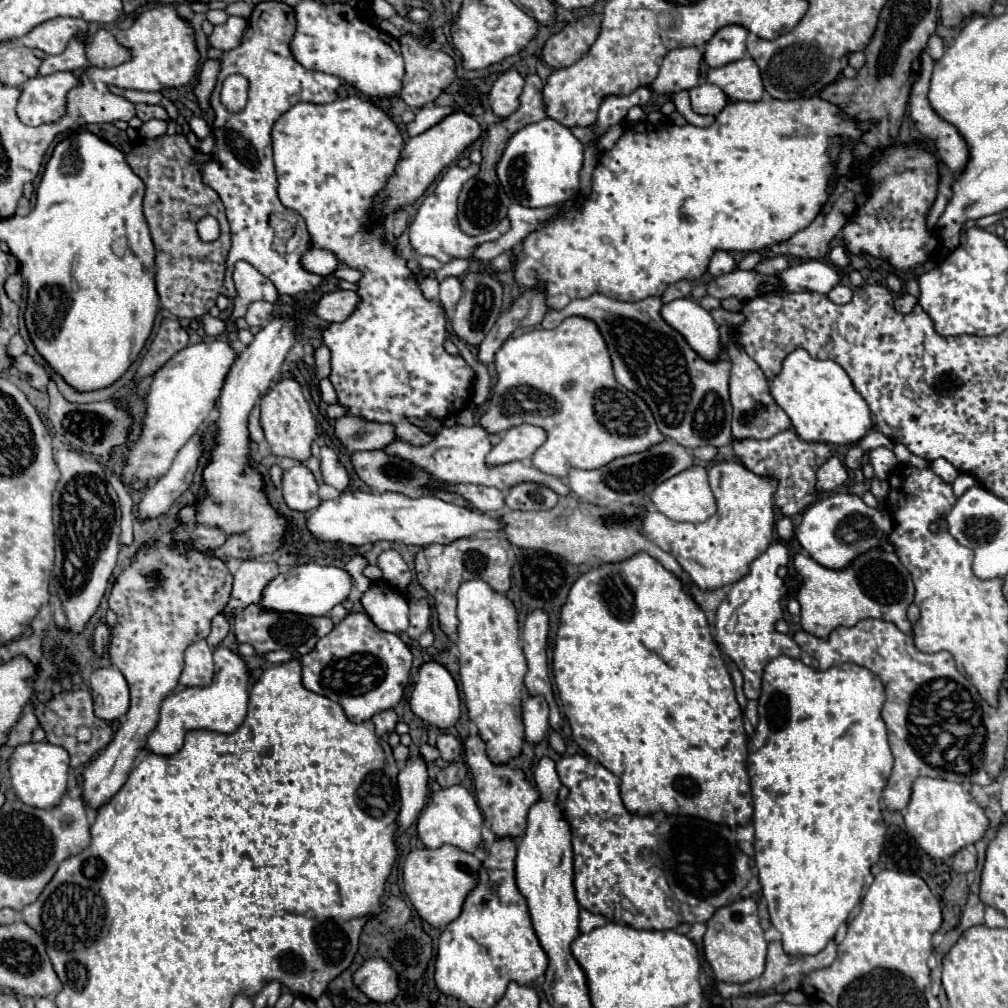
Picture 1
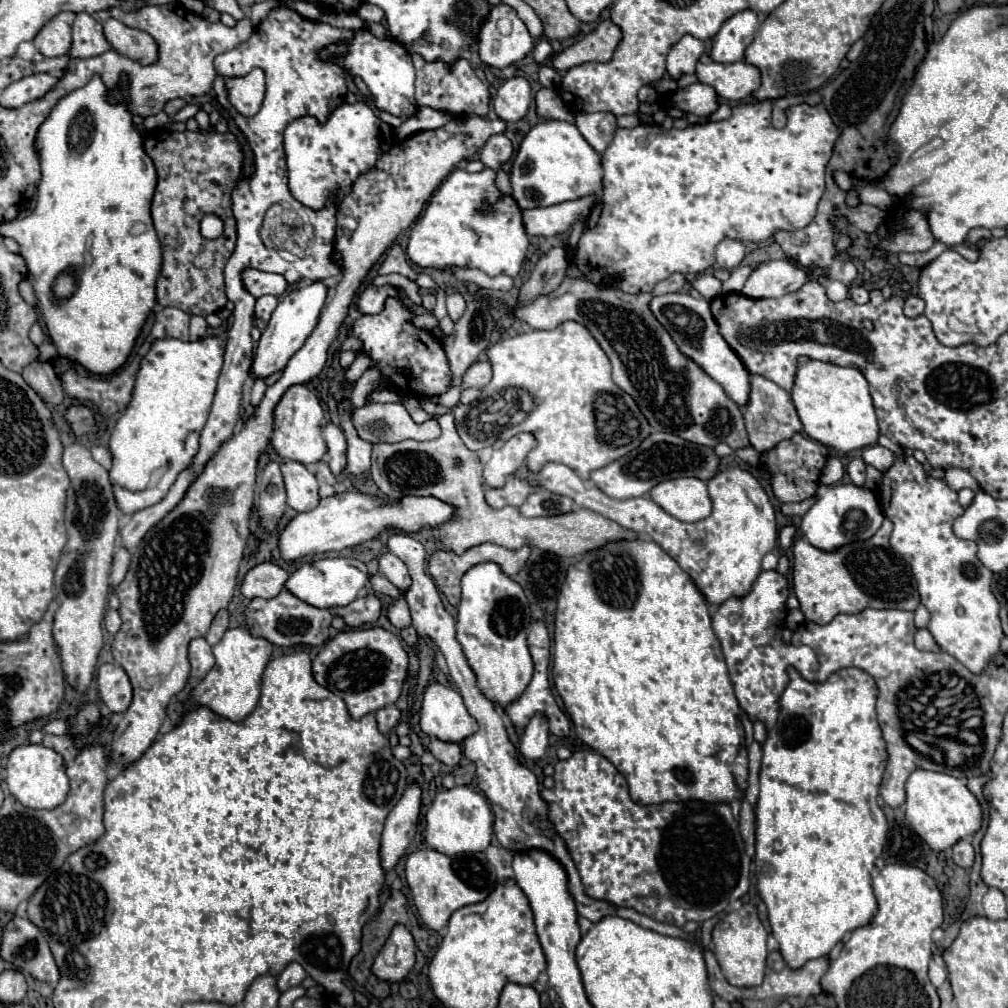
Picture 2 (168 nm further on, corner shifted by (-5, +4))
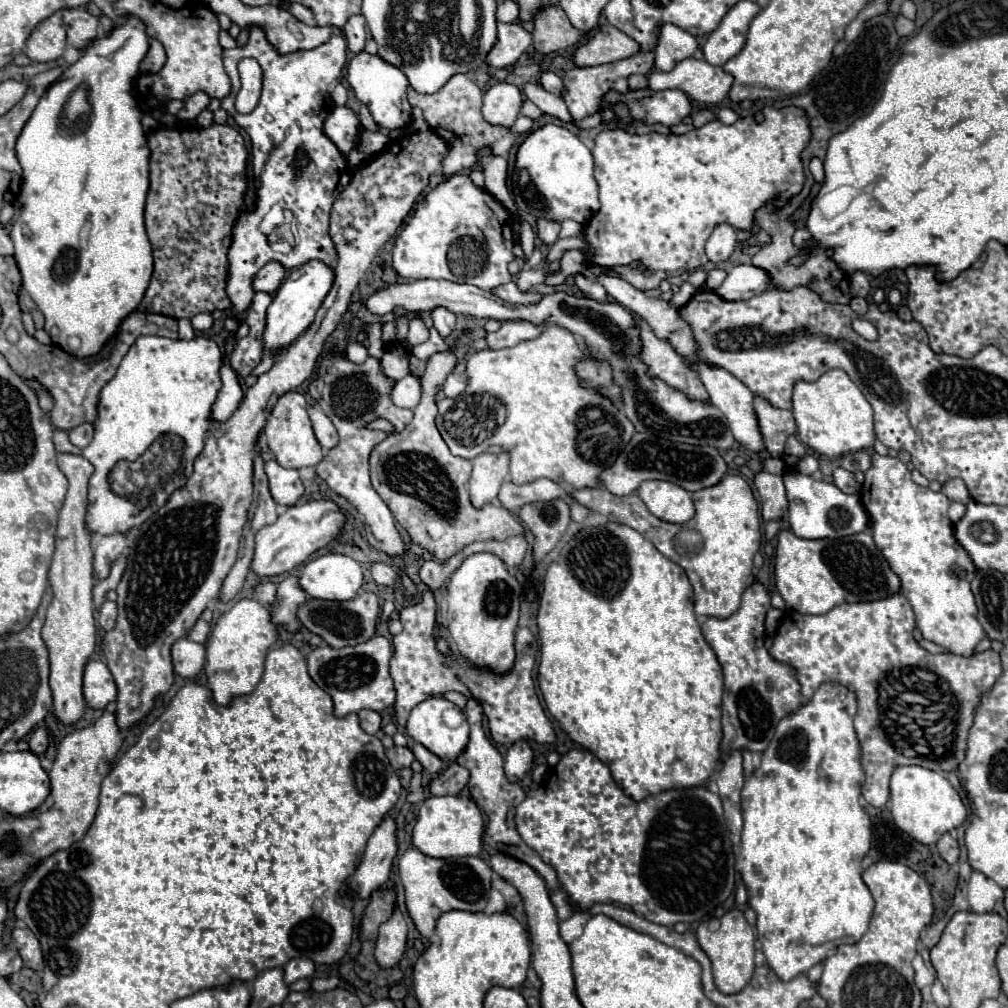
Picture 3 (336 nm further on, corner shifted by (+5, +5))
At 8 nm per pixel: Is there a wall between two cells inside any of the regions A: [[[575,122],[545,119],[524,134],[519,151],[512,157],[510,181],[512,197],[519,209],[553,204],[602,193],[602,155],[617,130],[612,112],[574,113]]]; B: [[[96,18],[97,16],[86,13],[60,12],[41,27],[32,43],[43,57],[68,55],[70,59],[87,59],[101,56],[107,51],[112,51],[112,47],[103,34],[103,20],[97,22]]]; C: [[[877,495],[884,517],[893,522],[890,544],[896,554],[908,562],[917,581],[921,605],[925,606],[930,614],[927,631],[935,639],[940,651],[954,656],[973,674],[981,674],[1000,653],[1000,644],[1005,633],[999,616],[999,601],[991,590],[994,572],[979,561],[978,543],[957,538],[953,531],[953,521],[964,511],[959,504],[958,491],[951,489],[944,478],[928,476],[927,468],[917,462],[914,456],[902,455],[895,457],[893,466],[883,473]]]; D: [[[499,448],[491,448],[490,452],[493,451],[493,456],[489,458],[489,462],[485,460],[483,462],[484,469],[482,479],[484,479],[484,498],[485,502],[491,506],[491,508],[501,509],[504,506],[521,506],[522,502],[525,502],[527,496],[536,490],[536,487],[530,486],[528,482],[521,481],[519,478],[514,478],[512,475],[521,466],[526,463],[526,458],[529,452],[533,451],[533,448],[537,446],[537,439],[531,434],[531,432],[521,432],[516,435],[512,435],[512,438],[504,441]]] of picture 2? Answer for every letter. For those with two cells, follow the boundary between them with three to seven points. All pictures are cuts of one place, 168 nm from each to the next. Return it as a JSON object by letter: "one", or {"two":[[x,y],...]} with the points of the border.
{"A":{"two":[[574,123],[582,137],[601,155]]},"B":{"two":[[76,13],[71,25],[71,42],[68,54]]},"C":"one","D":{"two":[[511,477],[503,485],[485,487]]}}

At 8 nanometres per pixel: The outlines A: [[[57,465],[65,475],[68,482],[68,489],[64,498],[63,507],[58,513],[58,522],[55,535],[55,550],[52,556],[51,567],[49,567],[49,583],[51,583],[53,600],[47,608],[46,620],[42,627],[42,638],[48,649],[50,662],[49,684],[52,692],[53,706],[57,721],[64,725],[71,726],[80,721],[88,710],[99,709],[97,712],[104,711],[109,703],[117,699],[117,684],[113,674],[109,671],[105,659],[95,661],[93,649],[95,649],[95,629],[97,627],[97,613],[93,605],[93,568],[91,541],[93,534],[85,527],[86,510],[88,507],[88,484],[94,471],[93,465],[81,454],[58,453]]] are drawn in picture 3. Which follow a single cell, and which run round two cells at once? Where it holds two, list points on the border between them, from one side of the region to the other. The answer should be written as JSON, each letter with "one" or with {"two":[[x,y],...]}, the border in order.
{"A":{"two":[[93,658],[90,658],[85,663],[82,672],[82,697],[87,710]]}}

